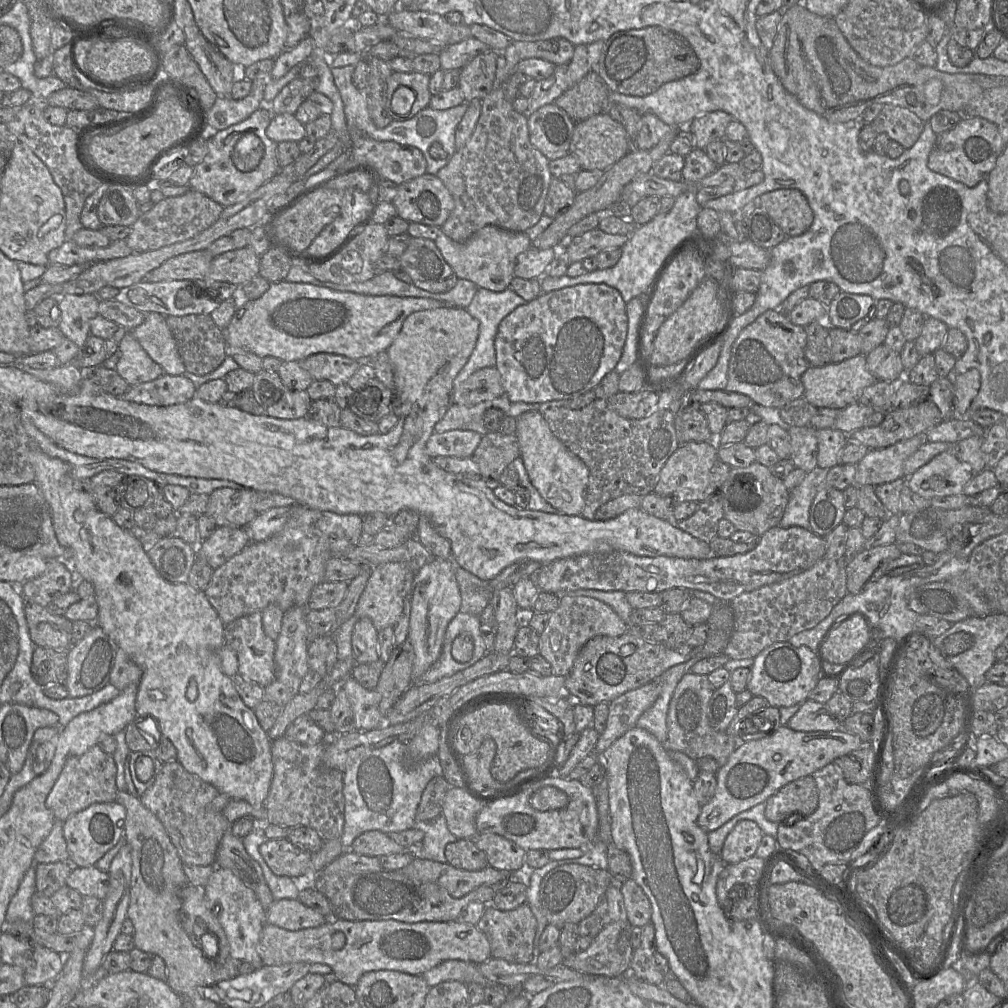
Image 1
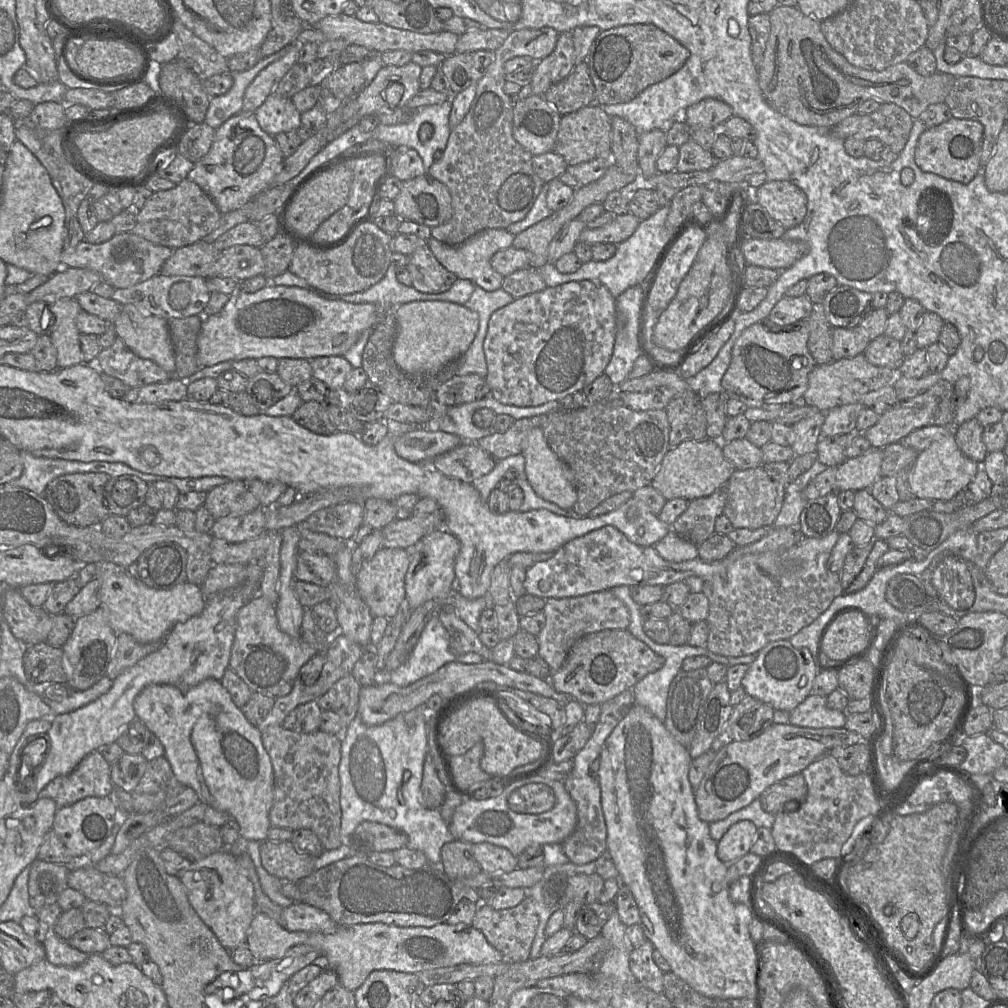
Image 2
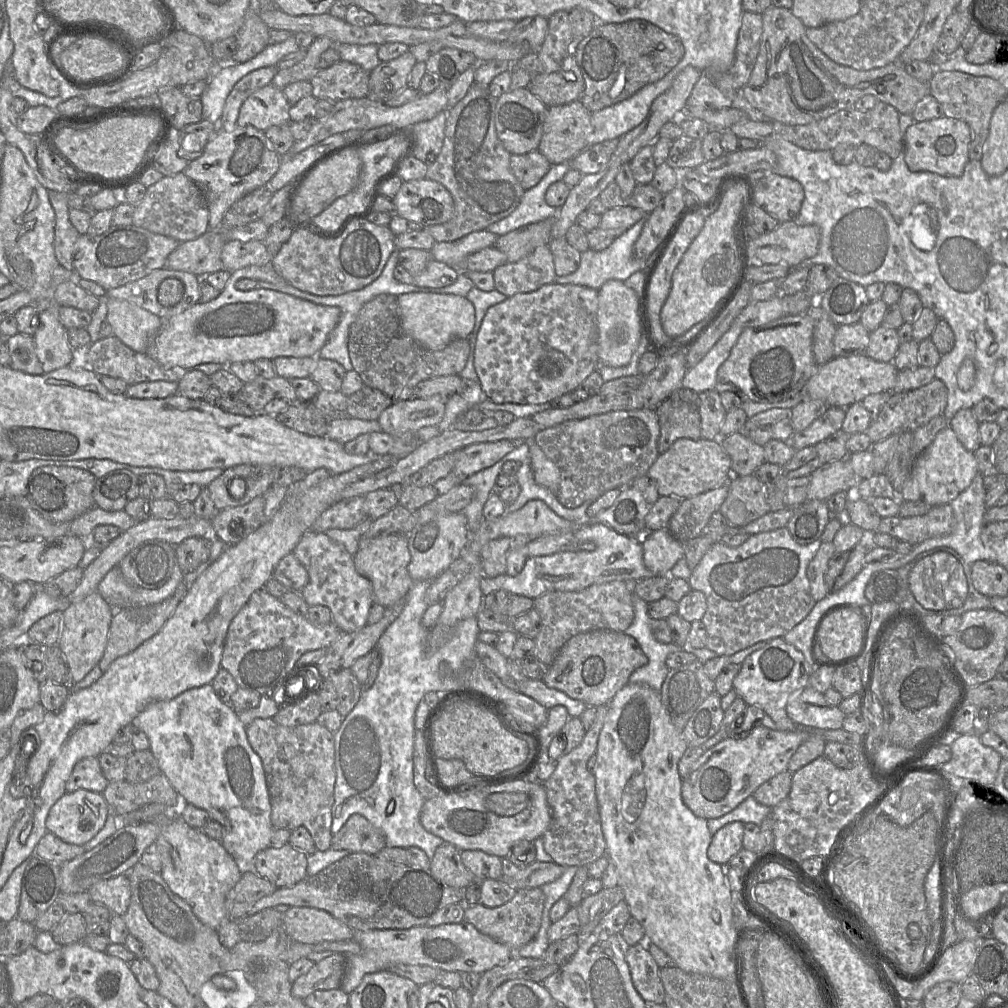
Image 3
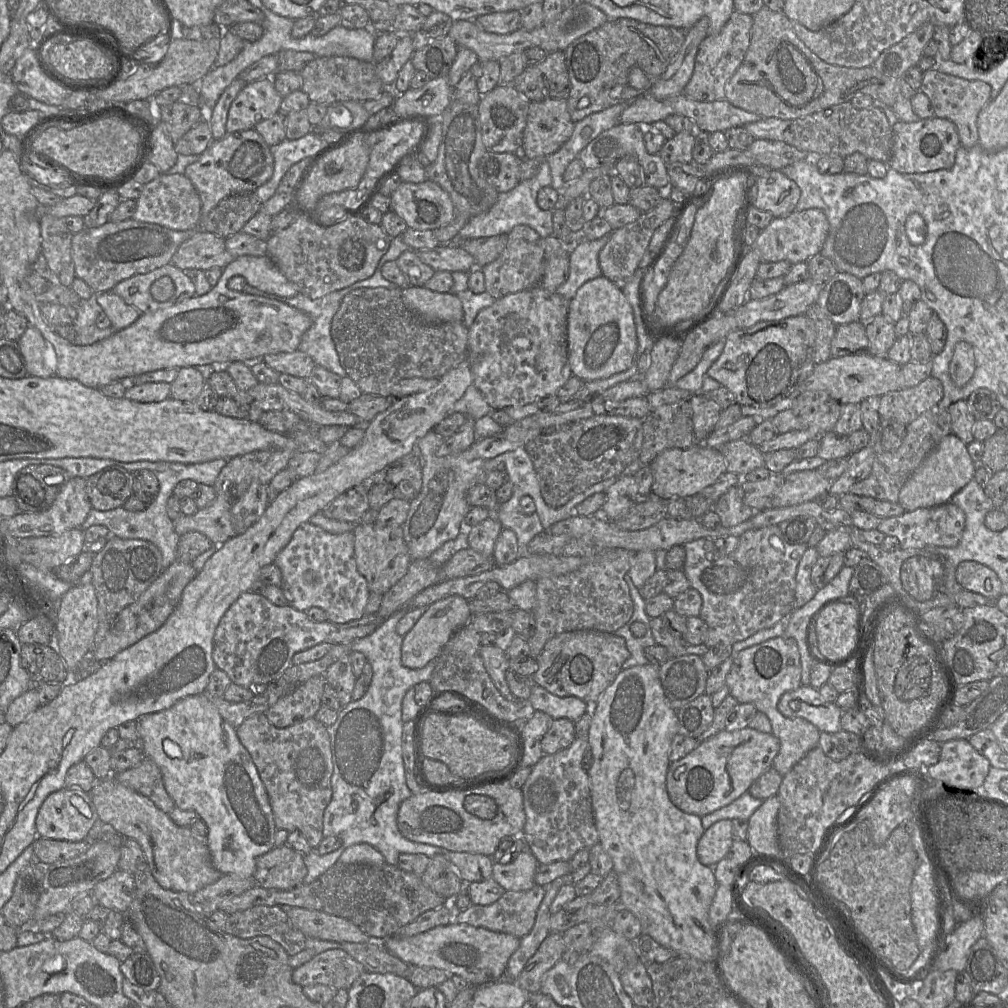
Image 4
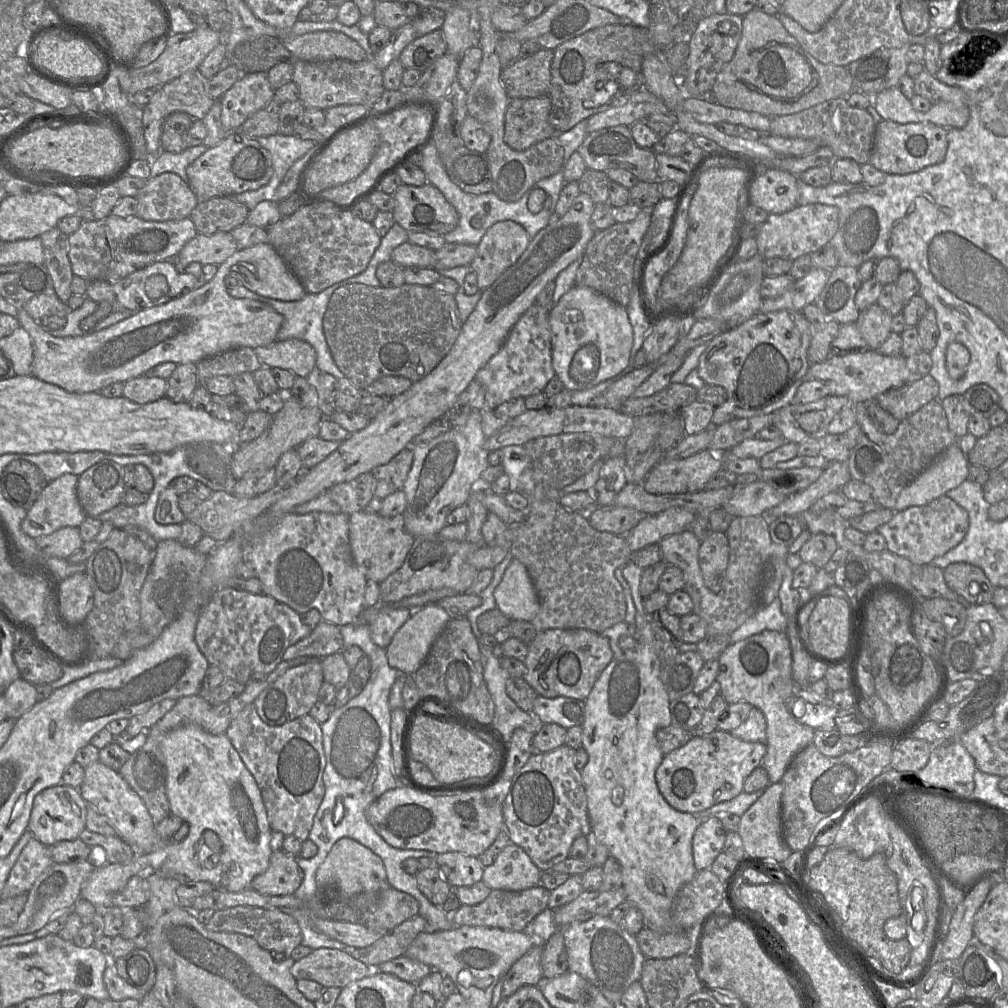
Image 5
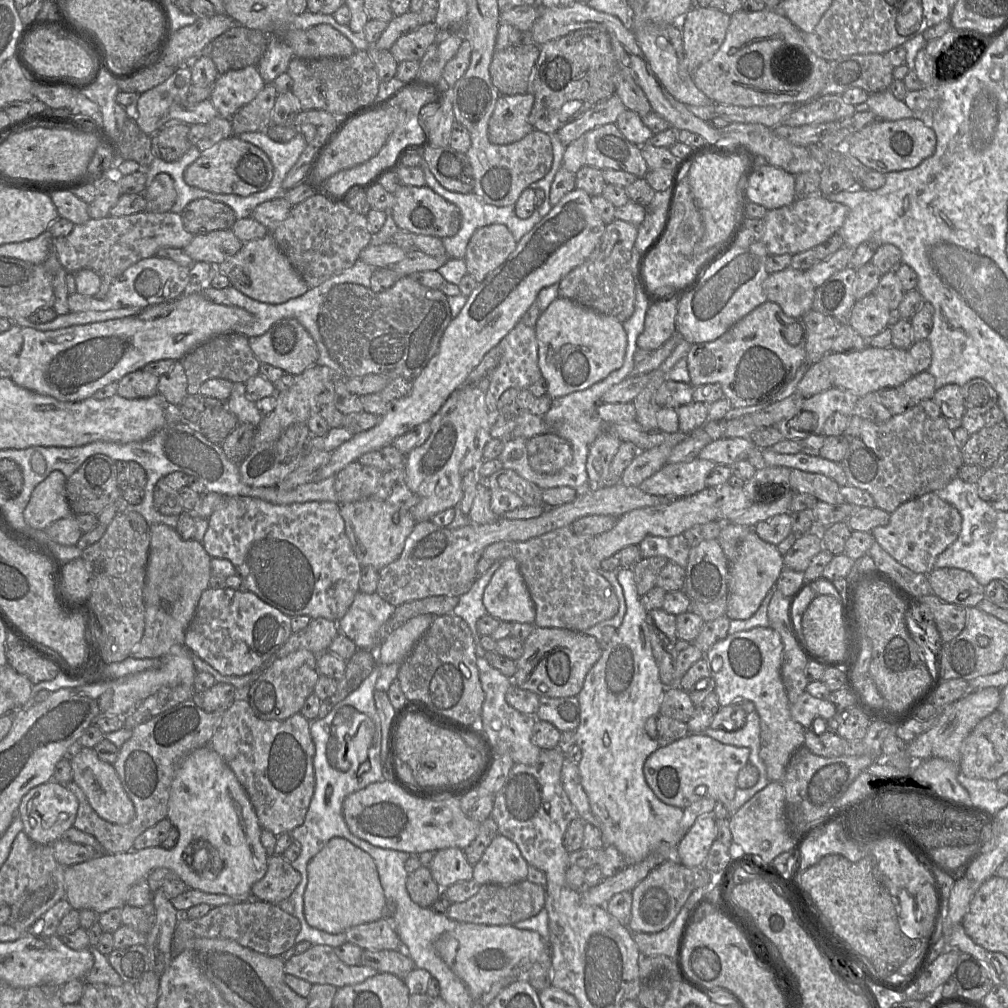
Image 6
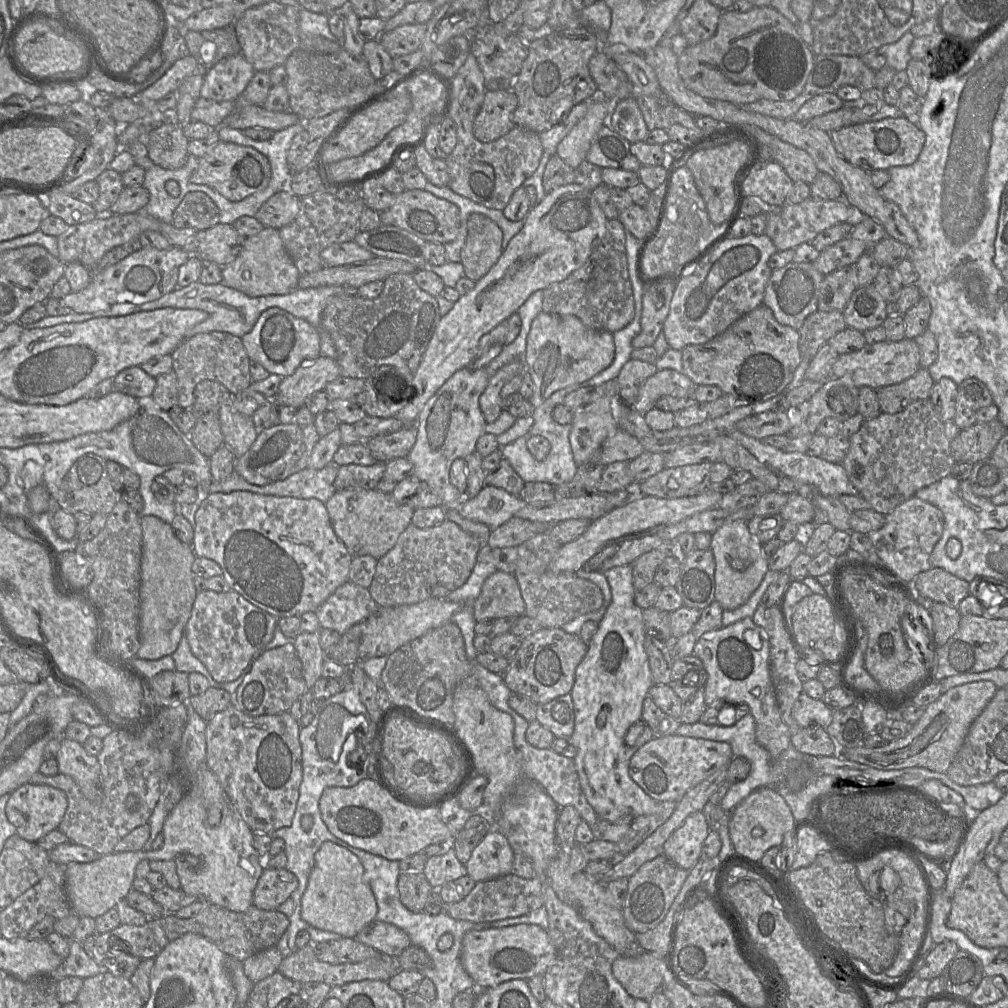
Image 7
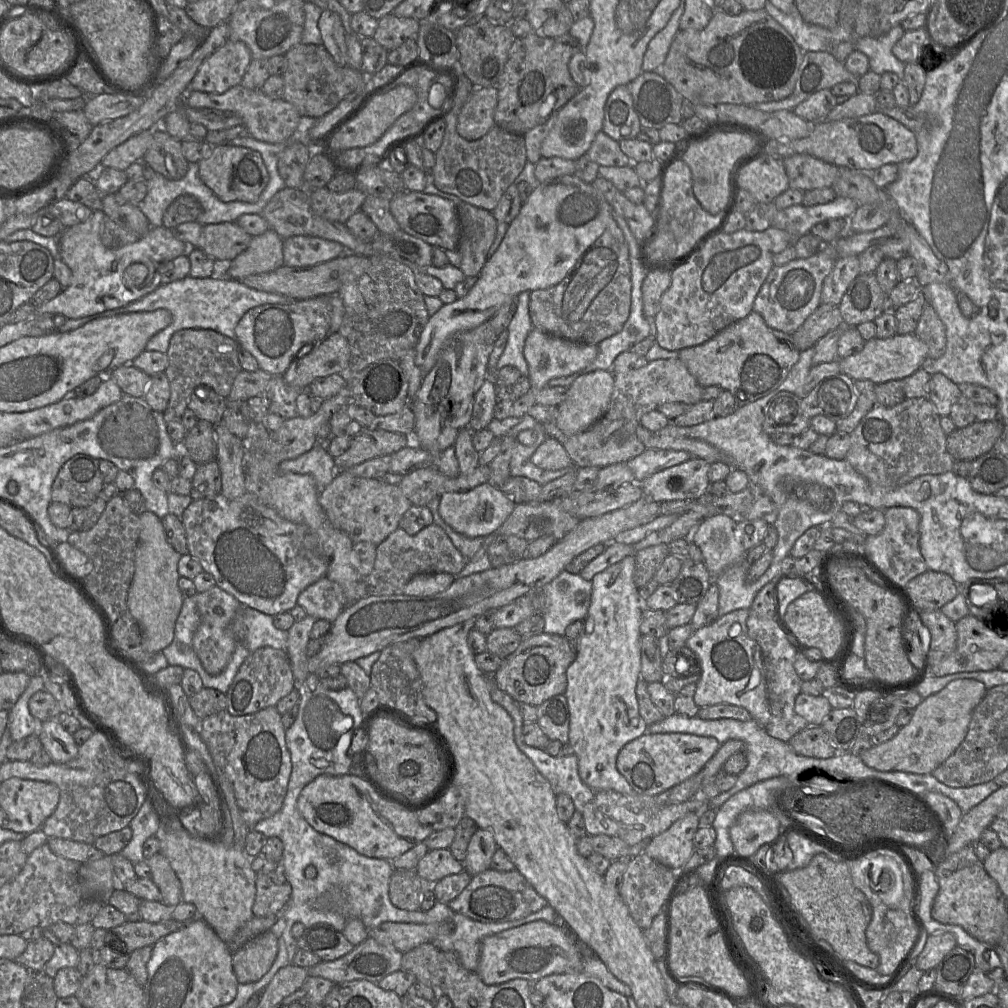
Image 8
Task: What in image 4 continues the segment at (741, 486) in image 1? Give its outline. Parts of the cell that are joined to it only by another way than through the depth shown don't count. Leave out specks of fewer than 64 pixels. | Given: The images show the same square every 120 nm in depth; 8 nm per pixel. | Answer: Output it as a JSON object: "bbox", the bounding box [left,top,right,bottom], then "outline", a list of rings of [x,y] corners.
{"bbox":[713,485,756,528],"outline":[[[739,485],[734,486],[725,493],[713,508],[720,517],[721,525],[726,528],[737,526],[756,513],[743,501],[743,490]]]}

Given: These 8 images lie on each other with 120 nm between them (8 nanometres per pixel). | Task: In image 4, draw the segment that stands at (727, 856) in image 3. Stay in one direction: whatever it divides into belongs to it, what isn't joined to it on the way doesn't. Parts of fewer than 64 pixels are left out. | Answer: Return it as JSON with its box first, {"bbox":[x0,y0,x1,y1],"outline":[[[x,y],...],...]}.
{"bbox":[697,820,734,864],"outline":[[[719,820],[704,831],[697,844],[701,864],[717,864],[726,857],[734,841],[732,828],[732,820]]]}

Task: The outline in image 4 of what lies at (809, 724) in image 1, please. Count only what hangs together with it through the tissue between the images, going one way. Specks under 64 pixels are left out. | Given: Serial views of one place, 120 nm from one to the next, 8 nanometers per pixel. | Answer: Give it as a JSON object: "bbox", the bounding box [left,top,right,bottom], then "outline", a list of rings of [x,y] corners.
{"bbox":[777,685,841,734],"outline":[[[800,685],[796,690],[785,692],[777,708],[788,718],[802,718],[816,726],[820,732],[835,734],[841,729],[841,709],[833,702],[826,702],[818,689]]]}

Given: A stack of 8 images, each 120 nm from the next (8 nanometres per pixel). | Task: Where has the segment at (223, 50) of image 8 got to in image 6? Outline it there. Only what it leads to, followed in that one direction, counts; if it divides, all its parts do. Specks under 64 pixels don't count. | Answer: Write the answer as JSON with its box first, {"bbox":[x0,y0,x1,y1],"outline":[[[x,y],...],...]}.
{"bbox":[209,66,264,117],"outline":[[[247,66],[218,75],[209,97],[219,116],[231,117],[244,105],[251,102],[264,88],[257,66]]]}

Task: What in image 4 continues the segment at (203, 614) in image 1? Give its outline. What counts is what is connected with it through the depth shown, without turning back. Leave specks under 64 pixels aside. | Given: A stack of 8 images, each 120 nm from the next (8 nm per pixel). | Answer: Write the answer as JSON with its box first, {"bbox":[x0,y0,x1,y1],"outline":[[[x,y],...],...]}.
{"bbox":[138,692,277,878],"outline":[[[204,692],[185,697],[168,709],[143,715],[138,723],[142,751],[161,770],[165,789],[175,806],[184,811],[194,811],[207,825],[205,842],[214,867],[223,875],[252,878],[256,859],[275,847],[277,828],[266,788],[249,752],[238,738],[236,728],[223,720]]]}

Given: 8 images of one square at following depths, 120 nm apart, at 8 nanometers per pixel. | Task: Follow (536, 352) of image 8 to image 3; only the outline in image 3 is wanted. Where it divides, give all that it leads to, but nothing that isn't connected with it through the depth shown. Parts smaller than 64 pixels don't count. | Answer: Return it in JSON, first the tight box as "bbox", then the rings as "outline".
{"bbox":[596,280,641,367],"outline":[[[608,280],[598,289],[596,325],[600,366],[622,367],[630,362],[641,339],[637,308],[638,297],[635,291],[621,280]]]}

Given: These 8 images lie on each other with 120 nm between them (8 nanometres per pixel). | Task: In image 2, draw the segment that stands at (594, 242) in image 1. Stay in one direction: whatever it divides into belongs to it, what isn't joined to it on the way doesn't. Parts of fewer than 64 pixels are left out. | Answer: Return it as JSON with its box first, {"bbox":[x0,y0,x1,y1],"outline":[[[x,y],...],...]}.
{"bbox":[579,212,641,246],"outline":[[[630,212],[616,215],[611,223],[600,228],[585,228],[579,236],[579,241],[590,246],[597,243],[619,244],[634,233],[640,222],[641,220]]]}

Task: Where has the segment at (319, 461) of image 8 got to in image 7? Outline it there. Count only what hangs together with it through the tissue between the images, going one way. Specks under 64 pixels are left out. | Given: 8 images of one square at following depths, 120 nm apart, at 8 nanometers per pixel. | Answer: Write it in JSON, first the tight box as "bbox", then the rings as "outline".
{"bbox":[248,463,339,502],"outline":[[[335,463],[321,469],[306,467],[284,480],[278,480],[264,486],[248,482],[250,486],[258,488],[255,493],[294,498],[316,498],[327,502],[336,492],[335,480],[339,466]]]}

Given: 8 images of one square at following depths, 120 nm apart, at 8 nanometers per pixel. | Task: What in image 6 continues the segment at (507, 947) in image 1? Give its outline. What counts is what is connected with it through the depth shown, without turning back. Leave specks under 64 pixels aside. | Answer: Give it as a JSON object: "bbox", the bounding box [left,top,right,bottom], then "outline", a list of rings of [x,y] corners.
{"bbox":[446,880,545,925],"outline":[[[523,880],[511,885],[485,884],[465,902],[452,903],[446,915],[459,923],[514,925],[537,915],[545,905],[545,888]]]}

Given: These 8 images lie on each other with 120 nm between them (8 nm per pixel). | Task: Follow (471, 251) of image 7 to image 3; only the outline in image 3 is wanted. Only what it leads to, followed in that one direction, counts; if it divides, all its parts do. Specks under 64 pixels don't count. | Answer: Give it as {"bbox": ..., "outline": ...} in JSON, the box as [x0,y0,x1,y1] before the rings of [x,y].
{"bbox":[492,245,556,297],"outline":[[[548,245],[537,247],[517,262],[500,265],[492,273],[495,290],[506,297],[535,291],[545,284],[555,283],[556,279]]]}

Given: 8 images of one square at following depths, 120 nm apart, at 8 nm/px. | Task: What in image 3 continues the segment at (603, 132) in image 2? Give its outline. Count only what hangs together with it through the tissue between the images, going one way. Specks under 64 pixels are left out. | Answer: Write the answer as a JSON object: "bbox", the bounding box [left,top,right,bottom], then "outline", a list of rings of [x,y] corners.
{"bbox":[538,100,593,164],"outline":[[[580,100],[568,104],[548,107],[543,123],[543,133],[538,151],[553,164],[569,163],[575,156],[588,147],[588,136],[593,133],[591,112]]]}

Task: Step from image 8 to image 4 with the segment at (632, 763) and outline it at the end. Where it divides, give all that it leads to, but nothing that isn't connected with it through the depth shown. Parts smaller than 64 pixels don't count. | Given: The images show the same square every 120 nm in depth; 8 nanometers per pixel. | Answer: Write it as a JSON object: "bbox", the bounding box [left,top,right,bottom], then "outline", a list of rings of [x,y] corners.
{"bbox":[666,727,780,817],"outline":[[[749,727],[723,730],[684,758],[670,763],[666,788],[671,802],[688,814],[703,817],[731,802],[747,792],[750,785],[763,773],[772,768],[773,760],[780,749],[780,742],[774,735]]]}

